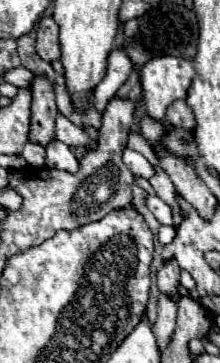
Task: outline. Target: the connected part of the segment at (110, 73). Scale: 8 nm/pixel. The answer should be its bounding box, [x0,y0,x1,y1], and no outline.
[93,45,133,113]

